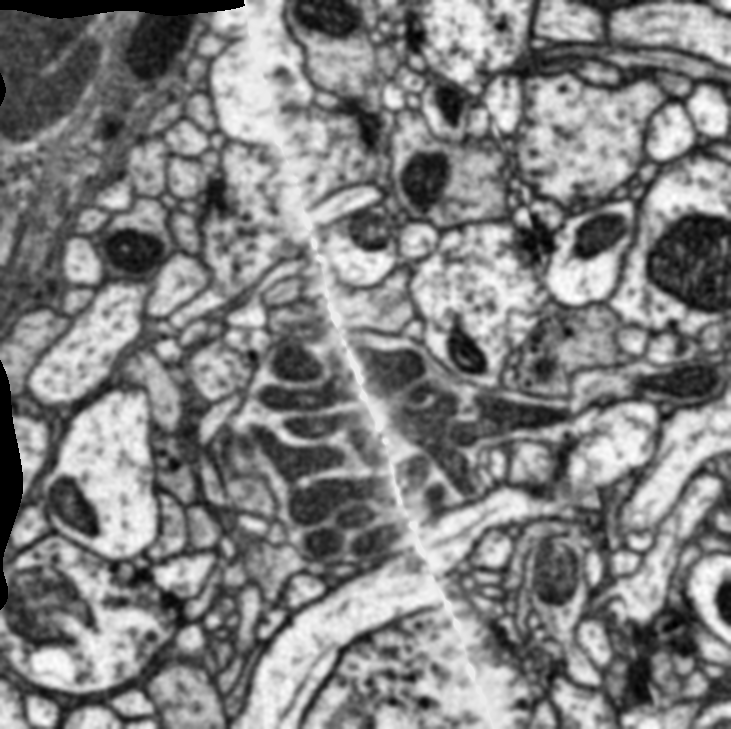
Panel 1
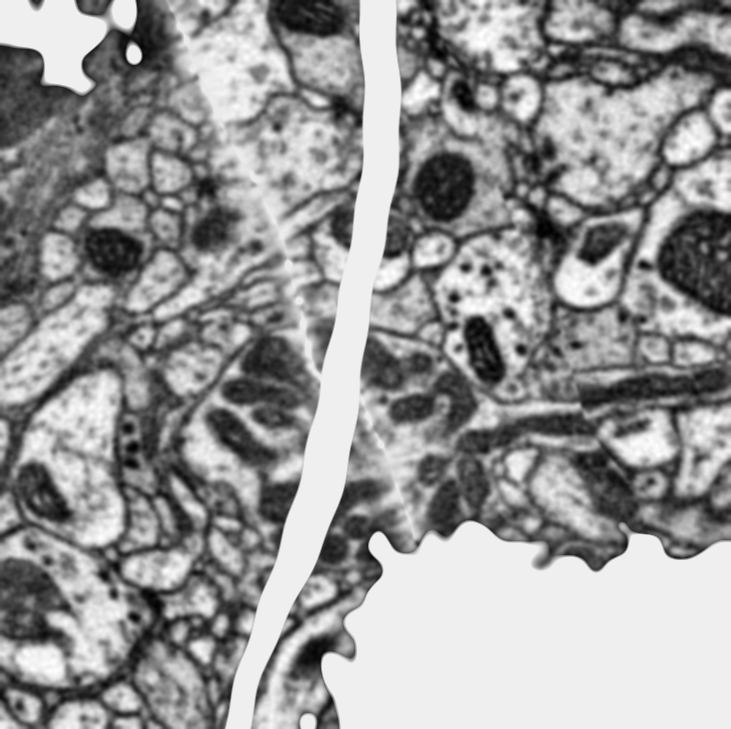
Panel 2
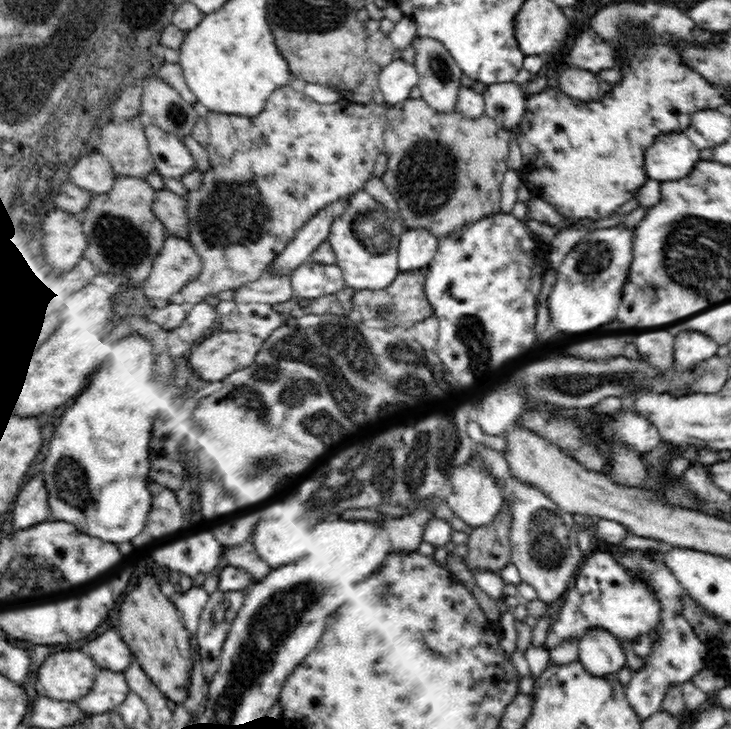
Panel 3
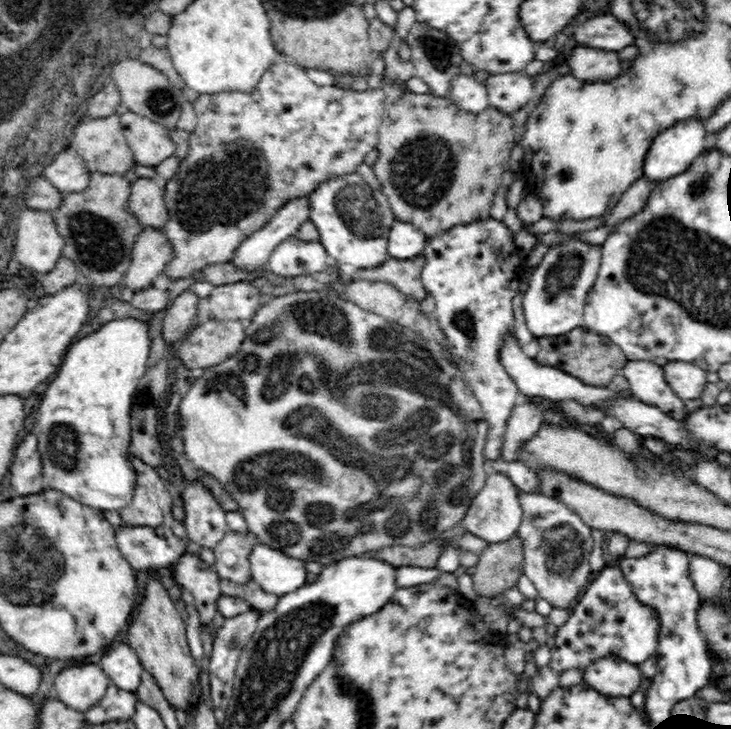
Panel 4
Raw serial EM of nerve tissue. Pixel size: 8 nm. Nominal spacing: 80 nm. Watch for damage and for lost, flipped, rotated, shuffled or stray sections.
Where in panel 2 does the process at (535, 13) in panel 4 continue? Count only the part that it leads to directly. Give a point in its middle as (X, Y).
(572, 18)

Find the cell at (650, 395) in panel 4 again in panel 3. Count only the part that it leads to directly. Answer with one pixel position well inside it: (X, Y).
(656, 347)

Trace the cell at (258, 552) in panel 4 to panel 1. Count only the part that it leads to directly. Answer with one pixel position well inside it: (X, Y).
(303, 589)

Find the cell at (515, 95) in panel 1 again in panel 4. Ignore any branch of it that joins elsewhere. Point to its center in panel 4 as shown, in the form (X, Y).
(512, 92)

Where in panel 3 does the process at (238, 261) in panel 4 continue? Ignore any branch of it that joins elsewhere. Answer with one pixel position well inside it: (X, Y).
(316, 231)

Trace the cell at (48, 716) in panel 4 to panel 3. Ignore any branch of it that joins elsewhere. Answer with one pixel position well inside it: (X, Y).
(48, 715)

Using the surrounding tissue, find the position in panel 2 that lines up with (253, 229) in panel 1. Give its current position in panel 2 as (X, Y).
(243, 228)

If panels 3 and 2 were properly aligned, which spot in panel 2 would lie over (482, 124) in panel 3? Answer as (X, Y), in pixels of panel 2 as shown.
(494, 110)

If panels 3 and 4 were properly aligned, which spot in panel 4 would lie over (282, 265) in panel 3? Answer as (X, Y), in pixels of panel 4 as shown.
(265, 243)

